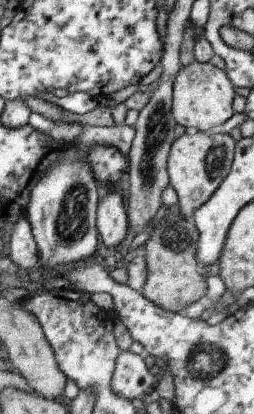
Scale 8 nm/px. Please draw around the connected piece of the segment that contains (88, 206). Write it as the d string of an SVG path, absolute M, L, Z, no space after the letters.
M35 112L30 113L28 124L31 130L64 143L63 153L55 156L43 176L33 184L25 217L37 250L38 264L50 275L58 272L65 264L91 260L98 246L95 230L95 208L98 200L97 182L91 174L87 154L95 146L115 146L123 156L129 158L129 148L134 138L134 126L113 125L112 127L82 126L77 123L55 122Z

